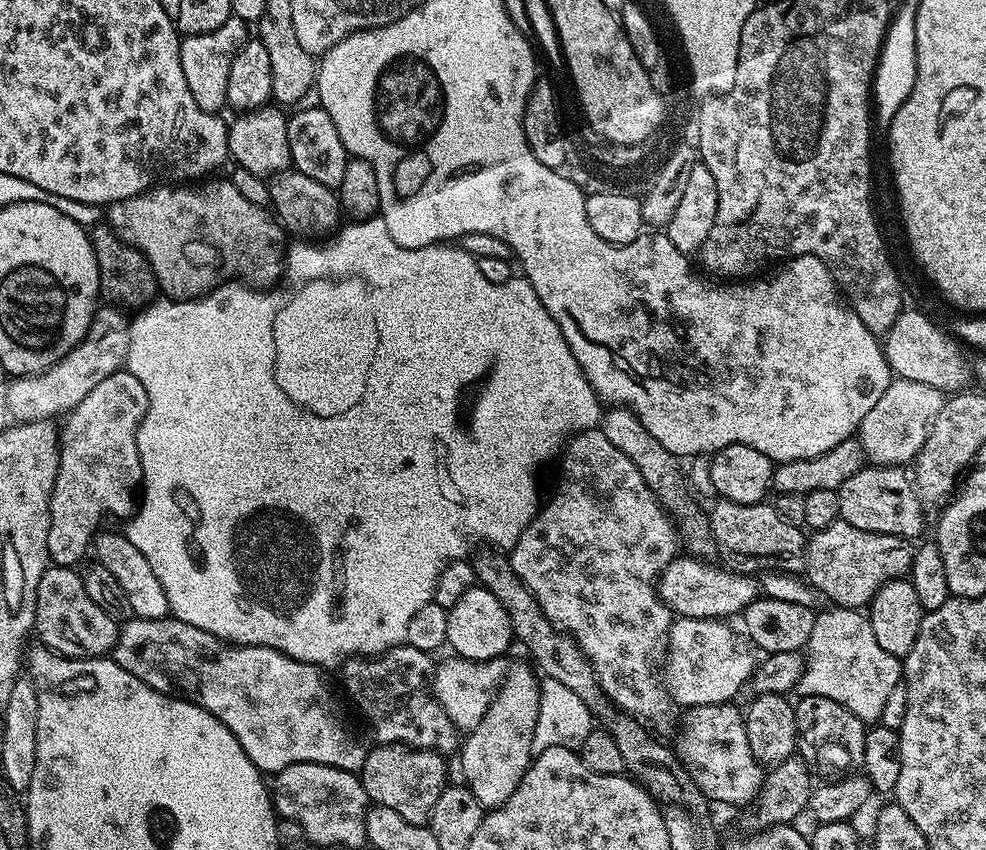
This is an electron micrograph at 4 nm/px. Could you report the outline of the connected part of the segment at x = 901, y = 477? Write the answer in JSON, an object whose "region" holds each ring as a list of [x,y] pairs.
{"region":[[[865,466],[858,470],[858,474],[850,474],[850,478],[846,478],[846,482],[842,482],[842,486],[835,491],[840,519],[858,530],[866,530],[874,534],[890,534],[903,540],[917,539],[916,536],[924,528],[926,510],[921,506],[920,496],[909,473],[907,476],[904,471],[905,469],[900,466]]]}

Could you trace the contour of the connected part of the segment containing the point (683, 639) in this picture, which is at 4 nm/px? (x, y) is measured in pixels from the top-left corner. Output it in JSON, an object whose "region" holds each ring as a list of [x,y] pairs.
{"region":[[[685,616],[673,619],[666,645],[666,687],[677,705],[693,708],[727,704],[735,701],[740,687],[751,681],[758,667],[757,653],[750,647],[749,641],[728,624],[731,623],[723,619],[703,620]]]}

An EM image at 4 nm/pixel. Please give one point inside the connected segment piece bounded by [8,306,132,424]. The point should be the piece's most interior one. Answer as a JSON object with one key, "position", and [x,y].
{"position":[104,349]}

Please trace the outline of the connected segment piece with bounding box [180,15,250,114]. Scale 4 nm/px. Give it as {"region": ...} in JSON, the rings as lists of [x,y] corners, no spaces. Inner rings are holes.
{"region":[[[232,15],[222,22],[218,30],[210,30],[210,34],[184,36],[180,41],[180,57],[182,58],[182,74],[186,74],[186,86],[190,86],[190,94],[194,94],[194,102],[207,112],[217,114],[225,111],[228,103],[228,87],[230,86],[230,66],[234,66],[234,58],[238,58],[238,50],[250,39],[249,21]]]}

